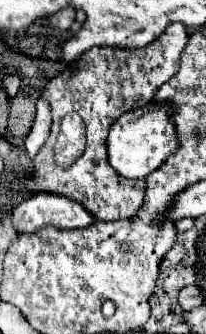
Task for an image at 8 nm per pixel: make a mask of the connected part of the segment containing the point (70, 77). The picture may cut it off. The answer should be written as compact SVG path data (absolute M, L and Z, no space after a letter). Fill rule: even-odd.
M179 22L169 24L165 34L151 42L149 46L137 50L125 48L107 48L97 46L87 50L81 60L75 60L73 66L67 66L65 72L55 76L45 88L45 100L51 106L53 128L47 144L41 148L41 154L35 164L35 174L31 180L25 180L31 192L51 192L61 194L83 204L97 220L119 220L133 218L144 202L146 182L143 179L129 179L119 176L107 162L107 132L111 124L125 112L153 102L155 92L161 84L169 82L181 62L181 52L187 44L187 30ZM67 112L77 112L87 126L87 146L81 158L69 168L59 168L53 162L55 146L55 128L59 128L61 118Z

